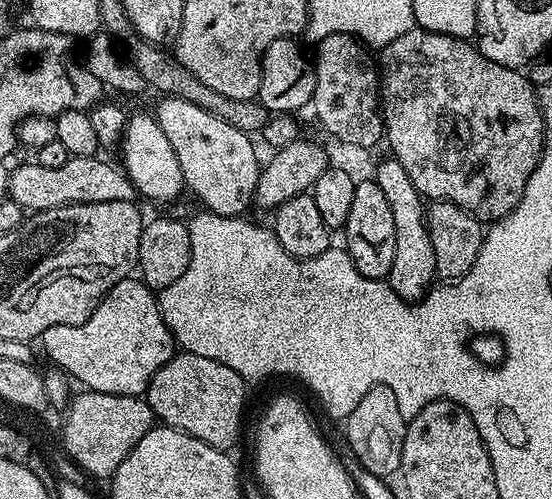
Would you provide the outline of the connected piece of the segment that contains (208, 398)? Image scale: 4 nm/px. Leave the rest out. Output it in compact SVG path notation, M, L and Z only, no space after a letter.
M182 351L173 355L154 374L146 386L144 398L154 410L155 420L159 424L175 427L216 449L229 452L242 431L246 387L247 380L242 379L236 369L228 369L228 365L212 361L212 357L200 357L191 351Z

